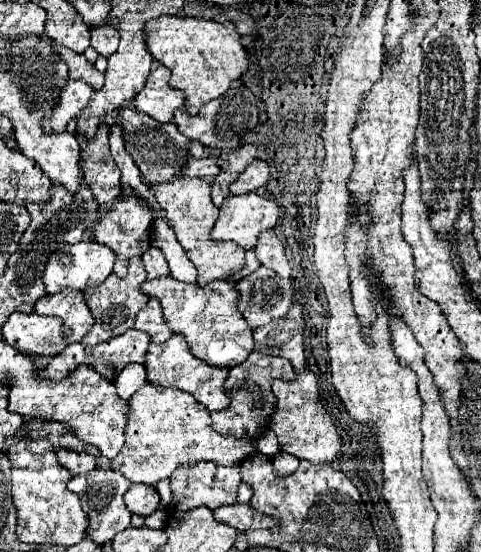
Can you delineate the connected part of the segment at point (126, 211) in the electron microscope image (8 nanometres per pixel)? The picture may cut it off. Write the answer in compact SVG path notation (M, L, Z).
M133 196L127 200L119 200L115 204L115 208L111 208L105 218L95 226L95 240L101 244L107 244L109 248L113 248L117 260L115 260L115 268L113 272L123 278L127 274L127 262L133 256L141 256L151 244L149 244L149 236L151 236L151 212L147 208L143 208Z

